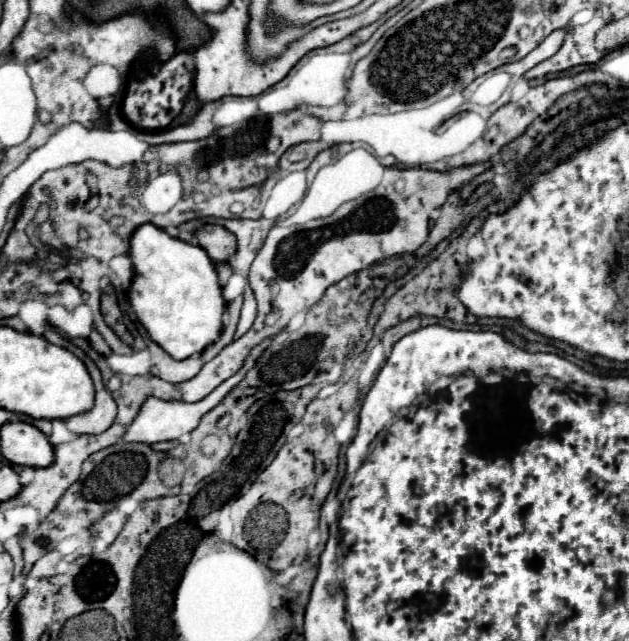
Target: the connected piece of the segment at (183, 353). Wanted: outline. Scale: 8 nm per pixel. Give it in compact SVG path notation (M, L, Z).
M141 224L131 234L129 258L133 262L129 304L149 338L175 360L185 360L213 344L221 330L225 300L215 264L207 252L201 246L169 236L153 224Z

